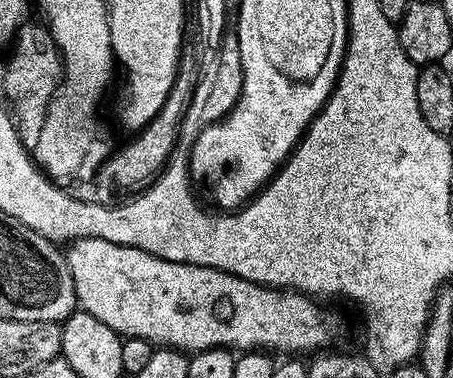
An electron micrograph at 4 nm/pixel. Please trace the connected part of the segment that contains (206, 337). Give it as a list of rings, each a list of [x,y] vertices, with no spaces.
[[[84,237],[81,241],[71,242],[67,246],[66,256],[79,308],[94,315],[94,319],[102,319],[102,323],[120,334],[121,338],[146,339],[154,347],[179,349],[189,355],[203,353],[205,349],[312,355],[327,350],[340,329],[339,319],[330,310],[323,309],[319,300],[306,293],[250,283],[238,275],[230,275],[214,267],[174,263],[141,249],[97,237]]]

